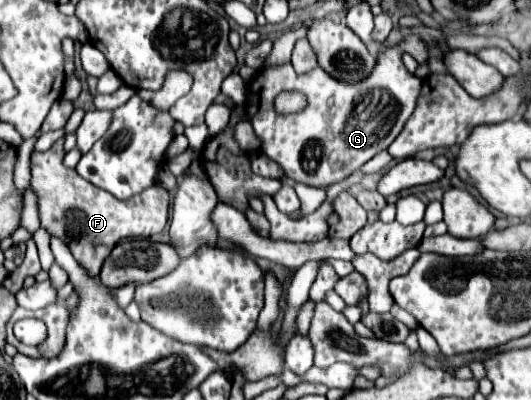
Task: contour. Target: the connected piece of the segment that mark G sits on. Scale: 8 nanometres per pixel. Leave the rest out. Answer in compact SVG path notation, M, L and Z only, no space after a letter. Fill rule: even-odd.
M408 36L400 46L384 48L378 56L374 74L358 82L358 86L346 86L346 82L338 82L336 78L330 78L330 74L326 74L322 68L314 68L308 74L296 74L292 64L258 70L258 74L248 82L246 114L252 122L256 136L262 140L262 152L274 162L278 162L284 168L288 178L292 178L294 182L302 182L306 186L328 188L330 184L348 178L362 164L366 164L374 154L386 150L394 142L394 138L400 134L402 126L406 124L406 118L410 118L416 106L422 82L406 70L402 62L404 52L410 52L418 62L424 62L428 58L426 44L418 36ZM282 90L302 90L308 96L308 108L302 110L300 114L290 114L290 116L276 114L274 98Z

